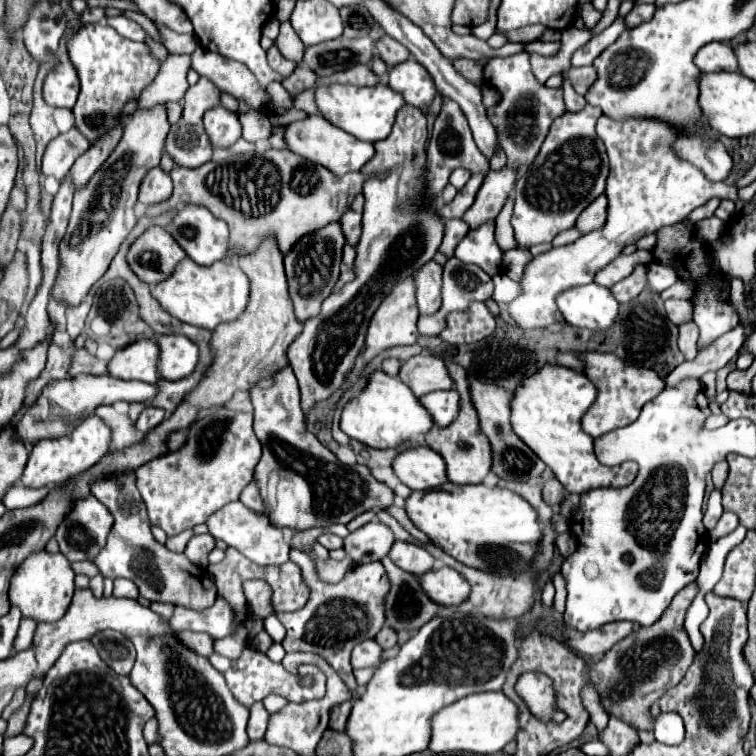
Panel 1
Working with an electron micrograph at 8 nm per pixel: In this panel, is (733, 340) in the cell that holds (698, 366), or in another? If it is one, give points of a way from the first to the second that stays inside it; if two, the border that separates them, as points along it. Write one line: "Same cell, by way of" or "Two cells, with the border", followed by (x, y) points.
Same cell, by way of (699, 367), (731, 348)

